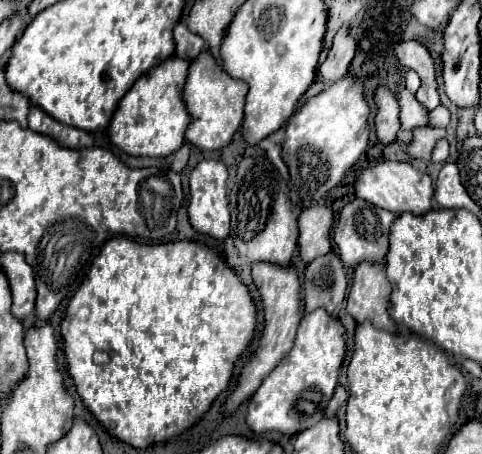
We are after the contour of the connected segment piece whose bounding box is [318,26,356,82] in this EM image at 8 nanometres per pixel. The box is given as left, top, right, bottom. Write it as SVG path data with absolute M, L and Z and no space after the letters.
M344 26L334 36L334 44L330 48L328 58L318 68L320 76L326 78L328 82L336 82L338 78L342 78L348 72L348 66L350 66L350 62L354 58L354 52L356 52L356 40L350 34L350 28Z

